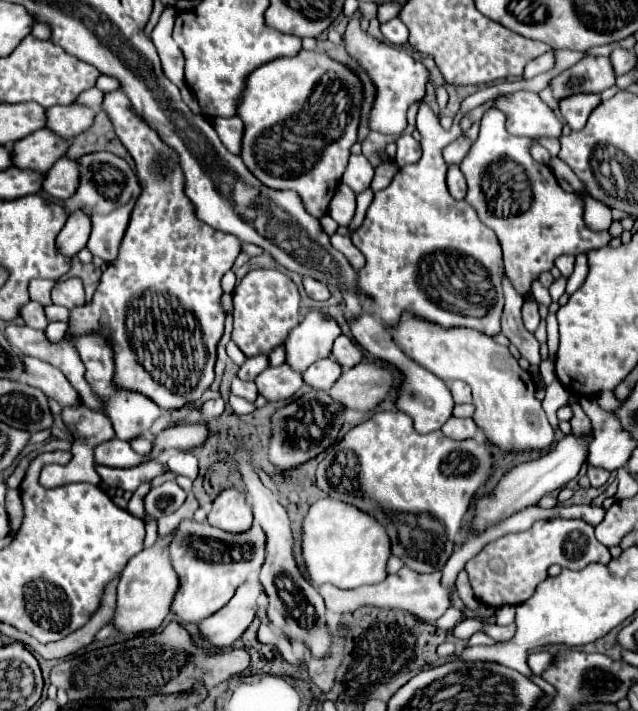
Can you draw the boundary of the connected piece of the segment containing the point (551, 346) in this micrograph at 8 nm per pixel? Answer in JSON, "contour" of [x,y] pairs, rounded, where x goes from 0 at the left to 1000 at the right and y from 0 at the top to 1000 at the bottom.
{"contour":[[[870,440],[859,442],[856,447],[856,463],[859,498],[862,505],[868,508],[876,487],[875,453]]]}

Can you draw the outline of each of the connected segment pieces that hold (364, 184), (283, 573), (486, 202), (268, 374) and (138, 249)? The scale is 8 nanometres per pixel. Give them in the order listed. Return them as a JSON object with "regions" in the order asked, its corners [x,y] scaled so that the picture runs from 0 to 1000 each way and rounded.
{"regions":[[[[549,218],[545,235],[536,246],[536,257],[542,257],[558,274],[580,263],[586,249],[586,235],[577,229],[571,218]]],[[[373,632],[367,646],[376,654],[376,665],[379,665],[386,688],[389,688],[398,733],[411,741],[411,747],[417,752],[417,786],[414,786],[414,795],[408,800],[408,820],[411,820],[414,834],[420,840],[420,854],[417,854],[420,873],[433,885],[439,885],[455,902],[476,904],[486,913],[489,924],[508,927],[520,918],[520,893],[514,890],[514,882],[511,882],[508,842],[502,840],[498,828],[489,826],[489,820],[483,814],[476,814],[470,809],[470,803],[464,800],[464,792],[461,792],[461,783],[458,783],[461,758],[458,758],[448,716],[436,707],[433,696],[423,688],[417,688],[411,682],[411,677],[404,674],[404,668],[395,662],[386,634]]],[[[765,153],[755,165],[752,190],[737,207],[721,241],[730,249],[730,283],[746,294],[749,305],[784,336],[790,353],[793,390],[815,415],[834,409],[834,398],[868,376],[868,364],[900,353],[918,356],[953,345],[953,325],[931,328],[912,308],[912,280],[903,271],[881,269],[859,232],[840,229],[831,218],[837,201],[850,207],[878,207],[875,195],[821,195],[806,193],[790,179],[793,165],[781,153]]],[[[448,511],[439,516],[420,516],[404,527],[401,544],[417,564],[455,564],[473,544],[473,527],[458,522]]],[[[191,128],[166,131],[160,153],[169,159],[185,195],[213,229],[223,274],[207,297],[185,364],[160,384],[147,421],[138,429],[113,435],[103,471],[132,468],[141,463],[169,463],[182,499],[179,539],[232,556],[254,575],[282,575],[310,561],[335,536],[339,485],[351,466],[345,392],[367,373],[367,364],[376,356],[376,336],[370,331],[332,322],[307,305],[304,291],[288,274],[288,249],[276,212],[254,201],[254,195],[226,173],[226,167],[210,162],[210,153]]]]}

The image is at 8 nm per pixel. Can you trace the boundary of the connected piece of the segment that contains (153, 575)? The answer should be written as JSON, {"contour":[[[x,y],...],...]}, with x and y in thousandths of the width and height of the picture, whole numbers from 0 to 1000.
{"contour":[[[266,752],[245,761],[235,772],[219,775],[210,781],[201,795],[191,803],[191,817],[185,820],[185,840],[182,840],[182,857],[176,868],[176,882],[182,890],[226,890],[226,887],[245,887],[260,865],[266,862],[270,837],[279,828],[279,809],[273,806],[263,783],[263,761]]]}

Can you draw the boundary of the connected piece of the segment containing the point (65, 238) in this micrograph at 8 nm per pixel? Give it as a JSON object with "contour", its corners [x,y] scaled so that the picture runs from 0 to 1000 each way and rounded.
{"contour":[[[122,297],[119,302],[107,305],[103,316],[97,319],[88,336],[88,347],[100,361],[116,361],[125,350],[135,347],[138,333],[141,333],[141,308]]]}

